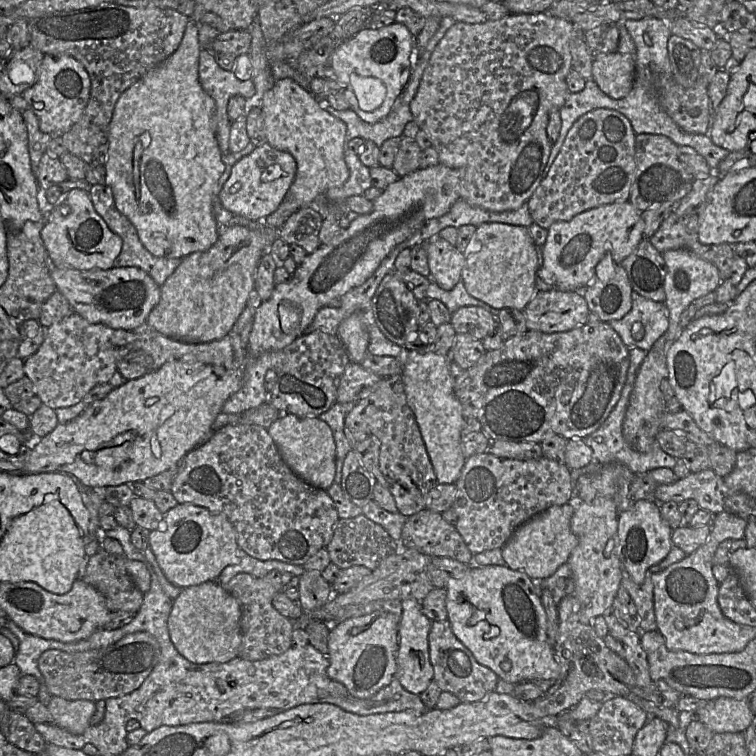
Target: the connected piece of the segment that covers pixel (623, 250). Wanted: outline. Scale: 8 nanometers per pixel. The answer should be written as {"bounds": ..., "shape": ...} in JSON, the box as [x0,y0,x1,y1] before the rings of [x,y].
{"bounds":[537,200,645,291],"shape":[[[628,200],[586,210],[569,221],[552,224],[545,244],[539,248],[541,265],[537,277],[554,289],[582,291],[595,277],[595,267],[607,254],[620,264],[645,239],[642,212]]]}

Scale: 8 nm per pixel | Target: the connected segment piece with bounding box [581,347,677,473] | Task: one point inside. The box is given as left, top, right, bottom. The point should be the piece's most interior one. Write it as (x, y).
(608, 445)

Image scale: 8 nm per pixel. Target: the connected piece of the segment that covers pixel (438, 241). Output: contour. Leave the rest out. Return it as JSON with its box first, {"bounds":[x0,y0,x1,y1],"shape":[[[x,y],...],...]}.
{"bounds":[427,235,465,290],"shape":[[[438,235],[427,240],[431,279],[443,290],[452,290],[461,280],[465,254]]]}

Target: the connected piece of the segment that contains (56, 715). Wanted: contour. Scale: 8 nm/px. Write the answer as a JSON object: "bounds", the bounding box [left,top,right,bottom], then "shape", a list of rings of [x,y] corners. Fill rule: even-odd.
{"bounds":[47,697,95,734],"shape":[[[52,697],[47,705],[56,726],[72,734],[82,734],[89,726],[95,713],[95,702],[89,700],[65,700]]]}

